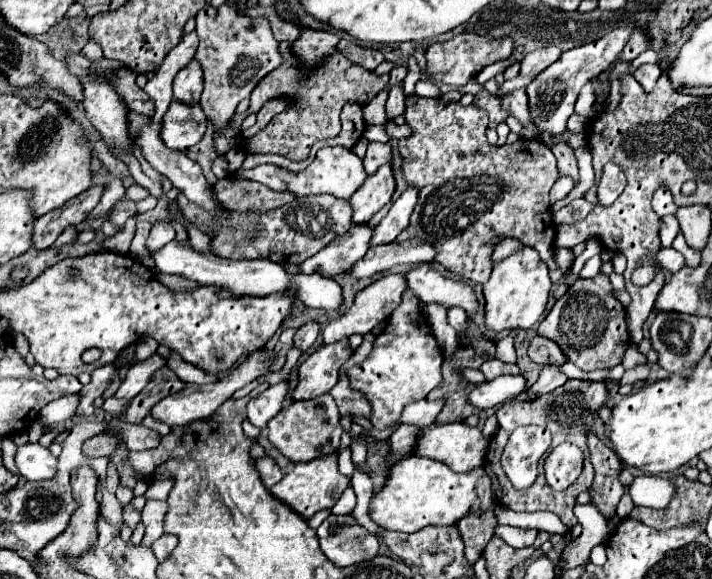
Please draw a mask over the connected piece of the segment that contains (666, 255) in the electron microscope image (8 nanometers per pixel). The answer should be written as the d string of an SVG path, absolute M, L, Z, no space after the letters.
M672 246L660 250L658 262L660 262L668 272L672 272L672 274L678 272L680 268L684 268L684 256L682 256L678 250L674 250Z

